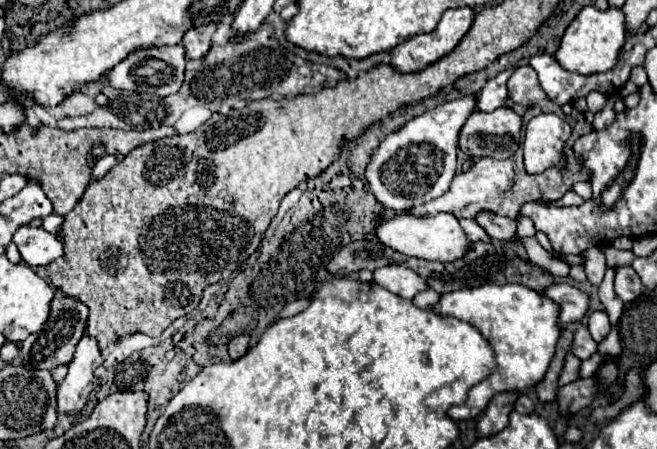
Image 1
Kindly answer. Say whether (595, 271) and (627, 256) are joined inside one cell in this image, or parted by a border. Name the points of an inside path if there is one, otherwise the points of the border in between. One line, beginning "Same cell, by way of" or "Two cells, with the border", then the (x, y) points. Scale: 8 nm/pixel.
Two cells, with the border (604, 248), (608, 268)

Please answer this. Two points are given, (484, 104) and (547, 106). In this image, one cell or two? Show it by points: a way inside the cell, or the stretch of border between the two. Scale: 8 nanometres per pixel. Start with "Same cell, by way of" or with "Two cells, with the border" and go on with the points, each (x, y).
Two cells, with the border (516, 66), (511, 78), (507, 81), (507, 87), (509, 97), (515, 103), (528, 106), (529, 110), (523, 117)

